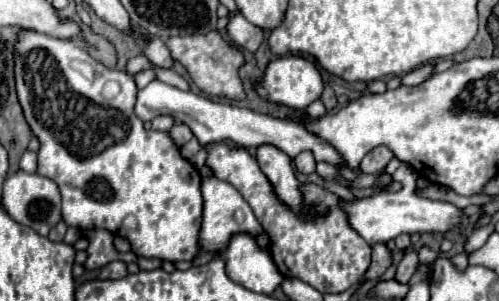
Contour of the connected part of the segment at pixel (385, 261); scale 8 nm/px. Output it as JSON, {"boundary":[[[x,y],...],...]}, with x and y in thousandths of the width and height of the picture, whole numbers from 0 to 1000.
{"boundary":[[[752,811],[747,817],[747,870],[743,870],[743,890],[731,904],[731,930],[760,924],[776,897],[780,877],[784,877],[784,837],[776,831],[776,817]]]}

